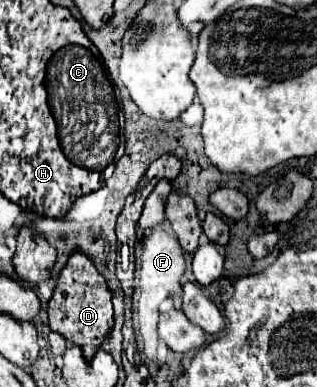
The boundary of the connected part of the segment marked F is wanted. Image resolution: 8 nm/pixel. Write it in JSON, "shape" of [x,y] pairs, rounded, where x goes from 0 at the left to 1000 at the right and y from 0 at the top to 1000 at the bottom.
{"shape":[[[492,584],[467,620],[454,625],[448,646],[448,693],[442,693],[442,775],[435,775],[435,827],[442,827],[442,863],[454,879],[454,920],[492,935],[492,899],[498,899],[498,791],[524,770],[549,775],[549,796],[574,796],[574,708],[587,693],[580,646],[555,615],[543,615],[511,584]]]}

